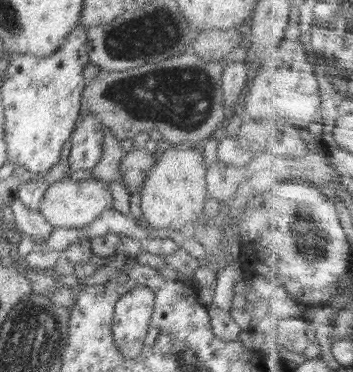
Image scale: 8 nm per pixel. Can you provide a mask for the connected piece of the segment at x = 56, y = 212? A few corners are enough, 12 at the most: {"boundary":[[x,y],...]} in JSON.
{"boundary":[[107,182],[49,186],[38,211],[54,229],[82,228],[114,210]]}

